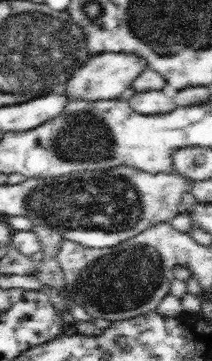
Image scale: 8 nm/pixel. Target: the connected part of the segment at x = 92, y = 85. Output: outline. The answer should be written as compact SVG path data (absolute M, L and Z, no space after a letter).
M103 52L81 64L66 84L65 94L83 100L111 100L119 98L125 89L148 68L145 57L135 53Z

